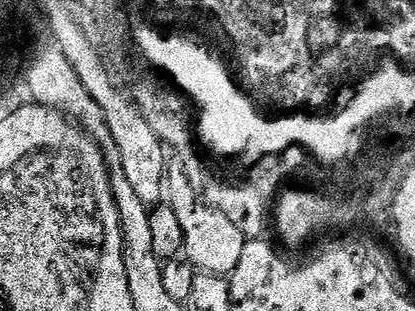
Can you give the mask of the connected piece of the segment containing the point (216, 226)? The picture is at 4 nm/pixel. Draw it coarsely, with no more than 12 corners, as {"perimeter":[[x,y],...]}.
{"perimeter":[[167,171],[167,203],[198,272],[230,276],[247,236]]}

